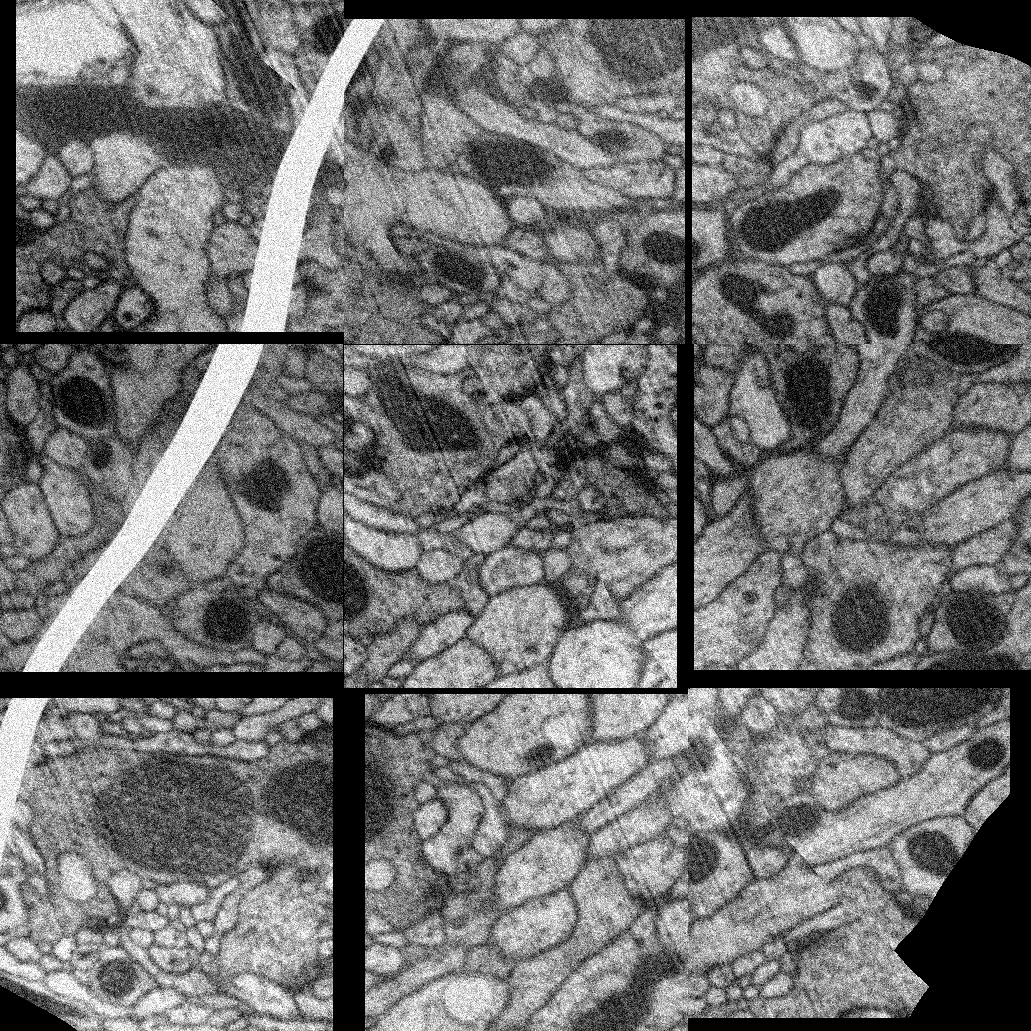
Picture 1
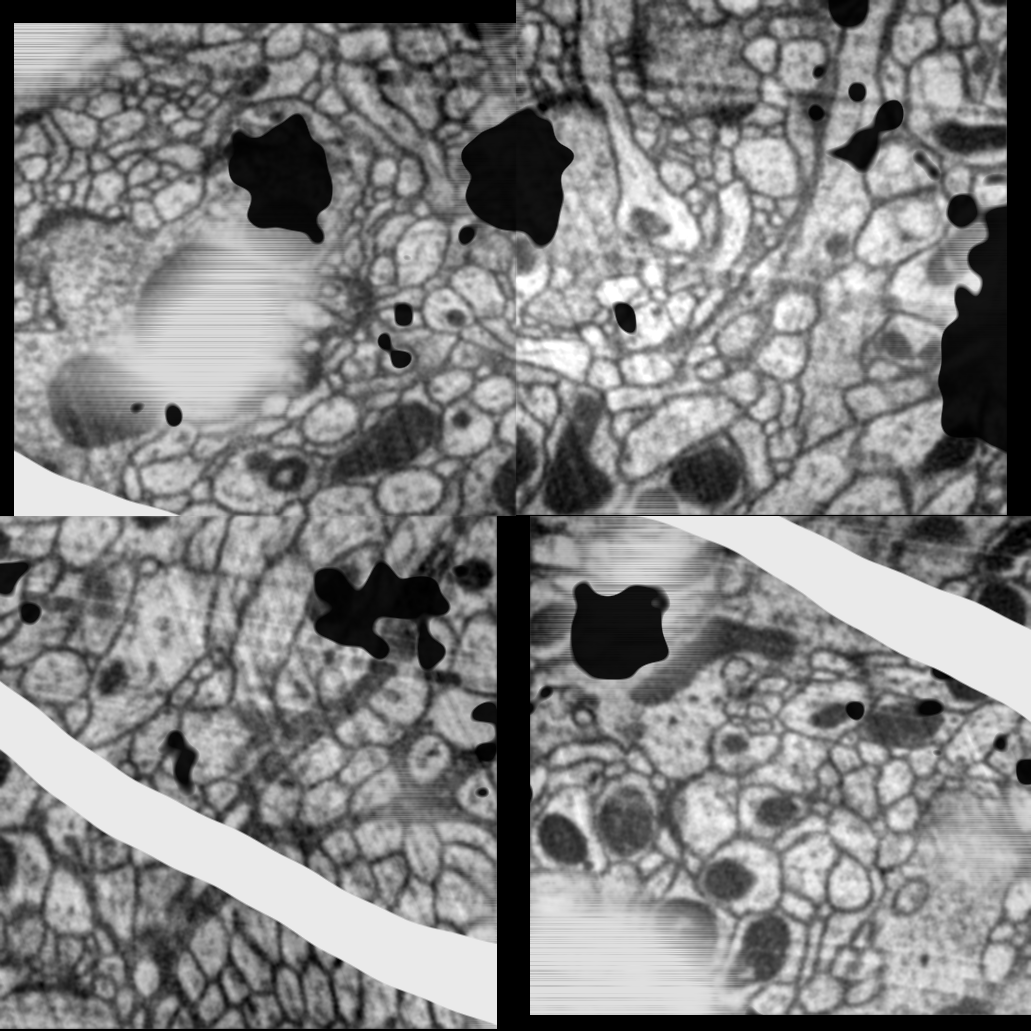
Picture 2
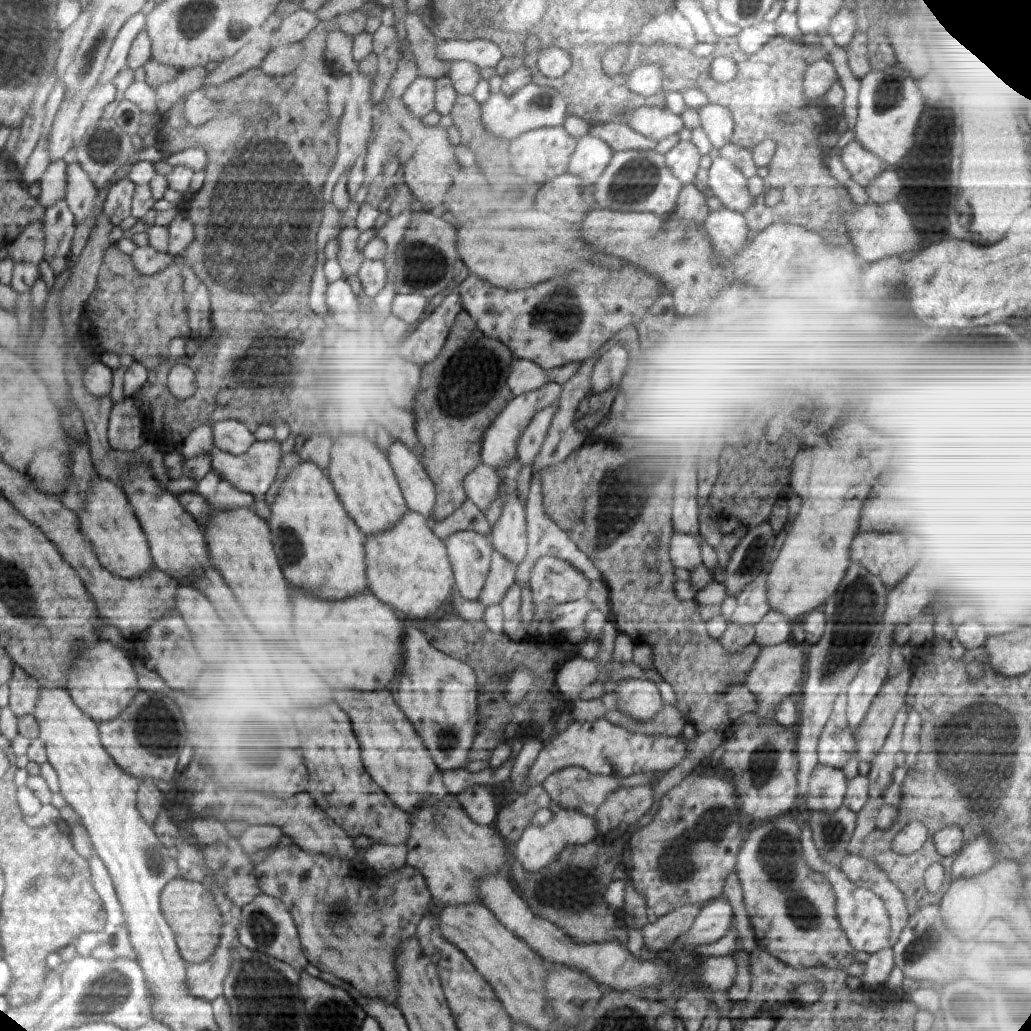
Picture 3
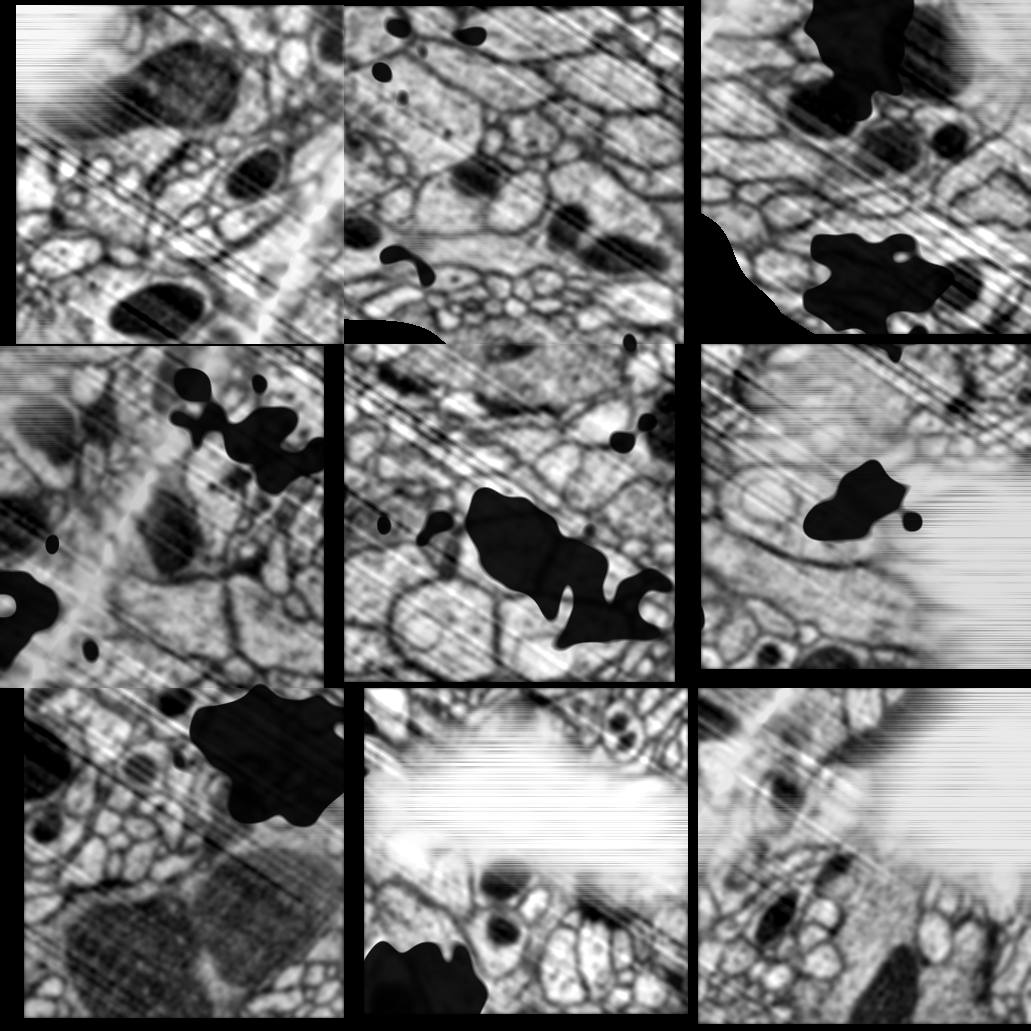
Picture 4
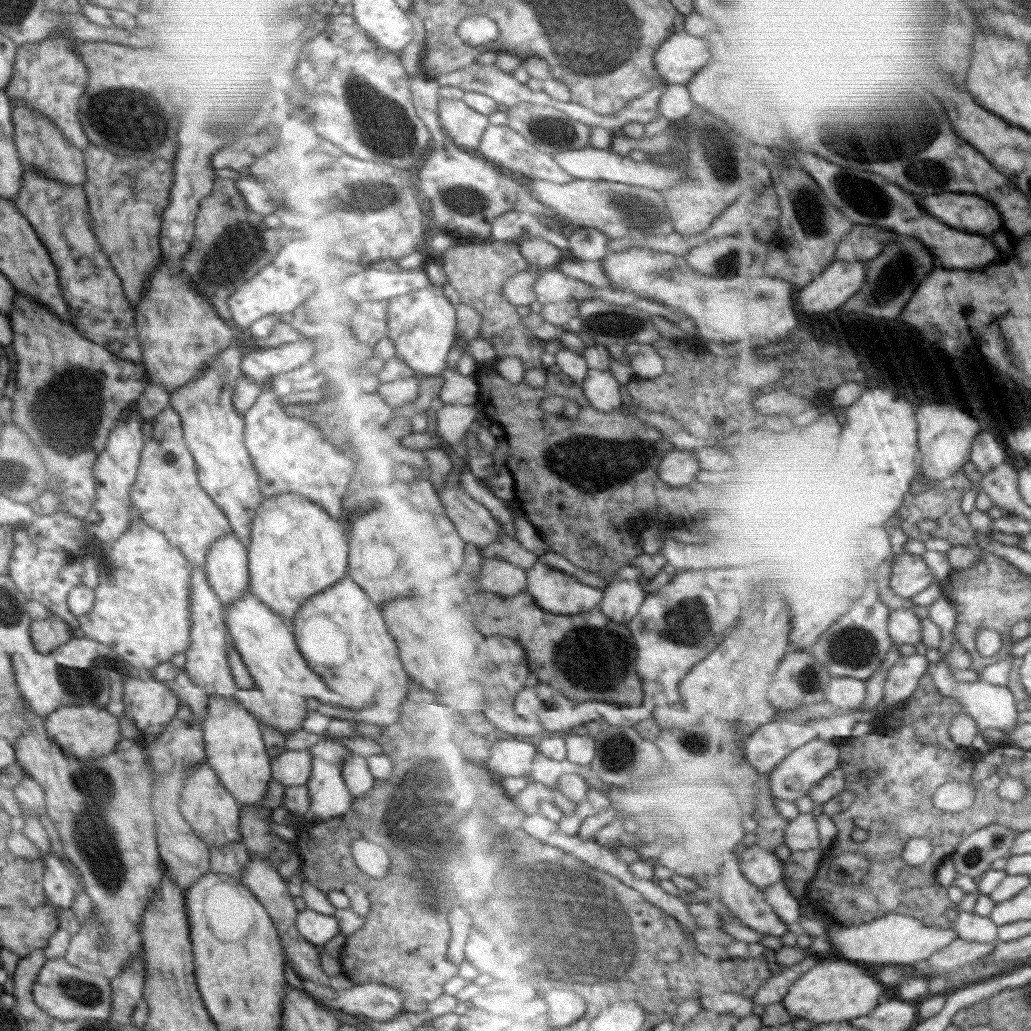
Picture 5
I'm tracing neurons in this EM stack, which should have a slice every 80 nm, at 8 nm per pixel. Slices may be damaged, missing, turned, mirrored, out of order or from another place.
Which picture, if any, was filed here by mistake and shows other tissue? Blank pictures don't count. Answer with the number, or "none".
2

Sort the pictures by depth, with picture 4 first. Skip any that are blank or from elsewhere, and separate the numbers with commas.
4, 5, 1, 3

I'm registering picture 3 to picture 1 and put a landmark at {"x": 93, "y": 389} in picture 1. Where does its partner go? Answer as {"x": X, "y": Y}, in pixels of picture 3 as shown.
{"x": 648, "y": 190}

